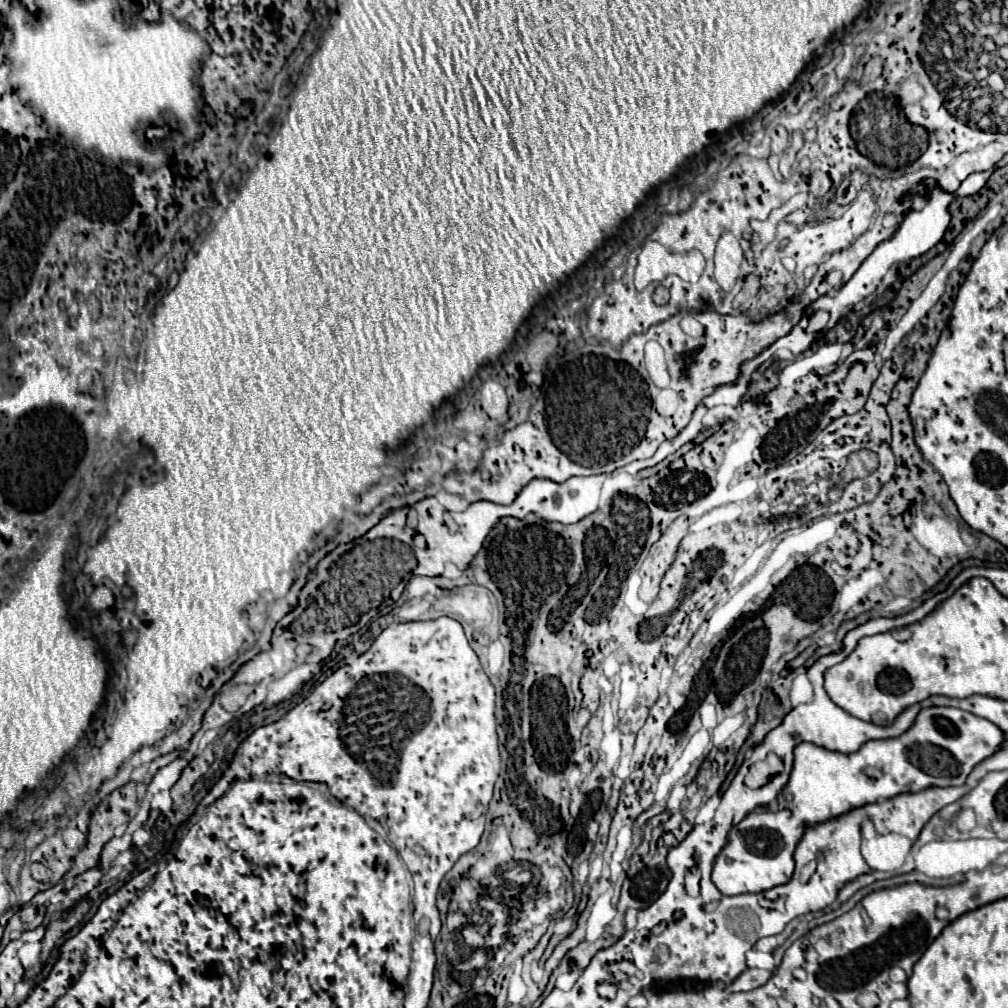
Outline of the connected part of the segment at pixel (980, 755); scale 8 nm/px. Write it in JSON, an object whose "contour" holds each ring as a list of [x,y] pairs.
{"contour":[[[925,707],[915,717],[911,729],[899,737],[867,741],[855,753],[837,753],[829,749],[821,749],[811,743],[799,743],[795,747],[795,761],[793,771],[787,785],[781,789],[777,797],[777,813],[769,807],[759,805],[753,809],[739,825],[733,825],[731,833],[727,835],[727,845],[721,849],[719,857],[715,857],[711,879],[715,887],[725,895],[741,895],[741,893],[759,893],[771,889],[775,885],[783,885],[793,875],[793,851],[797,841],[803,835],[803,825],[821,823],[833,819],[841,813],[851,811],[853,807],[861,807],[867,803],[877,803],[881,799],[895,797],[899,793],[913,793],[927,787],[949,787],[949,785],[963,785],[971,769],[995,753],[1003,741],[1003,731],[995,727],[991,721],[977,717],[969,711],[955,709],[955,707]]]}

